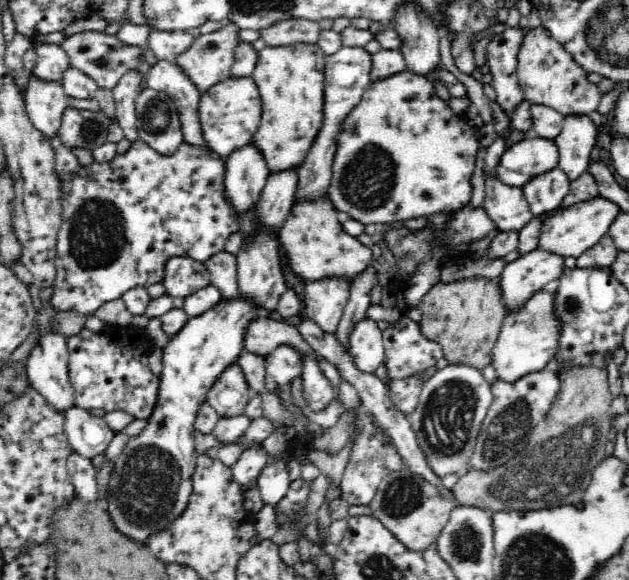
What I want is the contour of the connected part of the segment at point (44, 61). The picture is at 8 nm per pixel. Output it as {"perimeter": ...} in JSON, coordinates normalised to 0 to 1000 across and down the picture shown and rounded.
{"perimeter":[[[60,79],[54,90],[59,105],[52,117],[46,119],[54,134],[60,134],[65,143],[97,145],[100,124],[111,116],[110,100],[103,88],[92,79]]]}

